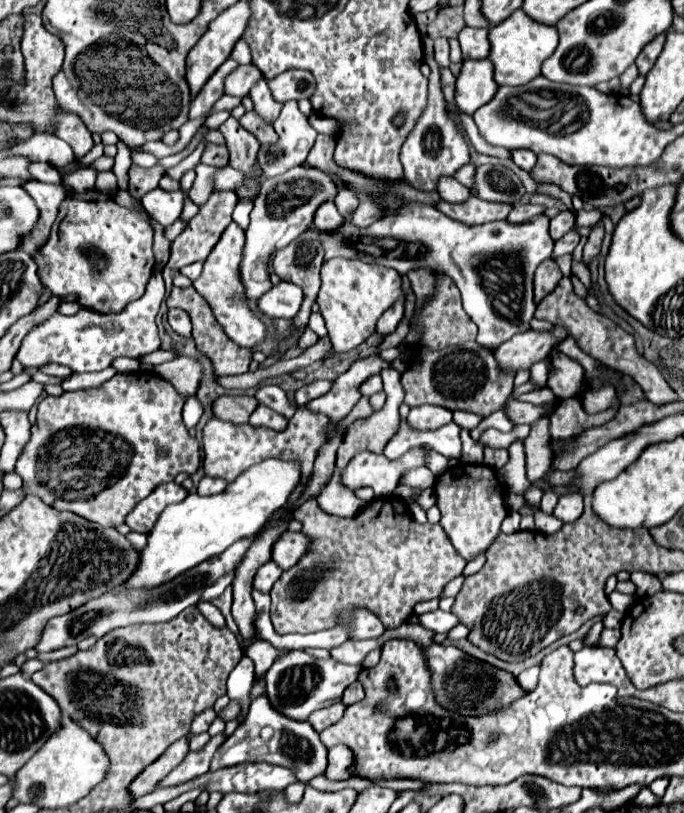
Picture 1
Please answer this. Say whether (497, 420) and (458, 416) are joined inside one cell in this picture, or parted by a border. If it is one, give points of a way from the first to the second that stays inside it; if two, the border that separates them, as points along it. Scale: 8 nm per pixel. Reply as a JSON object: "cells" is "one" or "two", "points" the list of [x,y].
{"cells":"two","points":[[471,432],[471,430],[479,426],[479,424],[483,421],[483,418]]}

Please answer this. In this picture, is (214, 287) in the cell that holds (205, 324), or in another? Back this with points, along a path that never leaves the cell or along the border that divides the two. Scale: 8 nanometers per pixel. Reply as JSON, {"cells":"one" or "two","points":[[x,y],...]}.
{"cells":"two","points":[[192,286],[211,306],[214,318],[222,325],[227,337],[239,347],[251,348]]}

